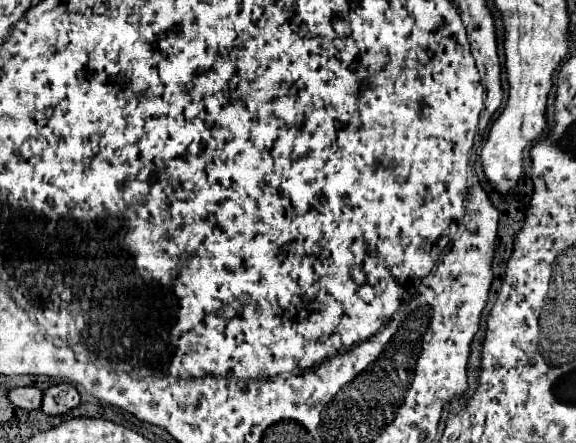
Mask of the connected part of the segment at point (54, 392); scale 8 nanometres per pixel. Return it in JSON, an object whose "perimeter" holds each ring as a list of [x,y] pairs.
{"perimeter":[[[61,382],[61,384],[53,384],[43,392],[43,402],[41,402],[41,410],[45,414],[65,414],[67,410],[75,408],[81,402],[79,392],[75,390],[75,386]]]}

